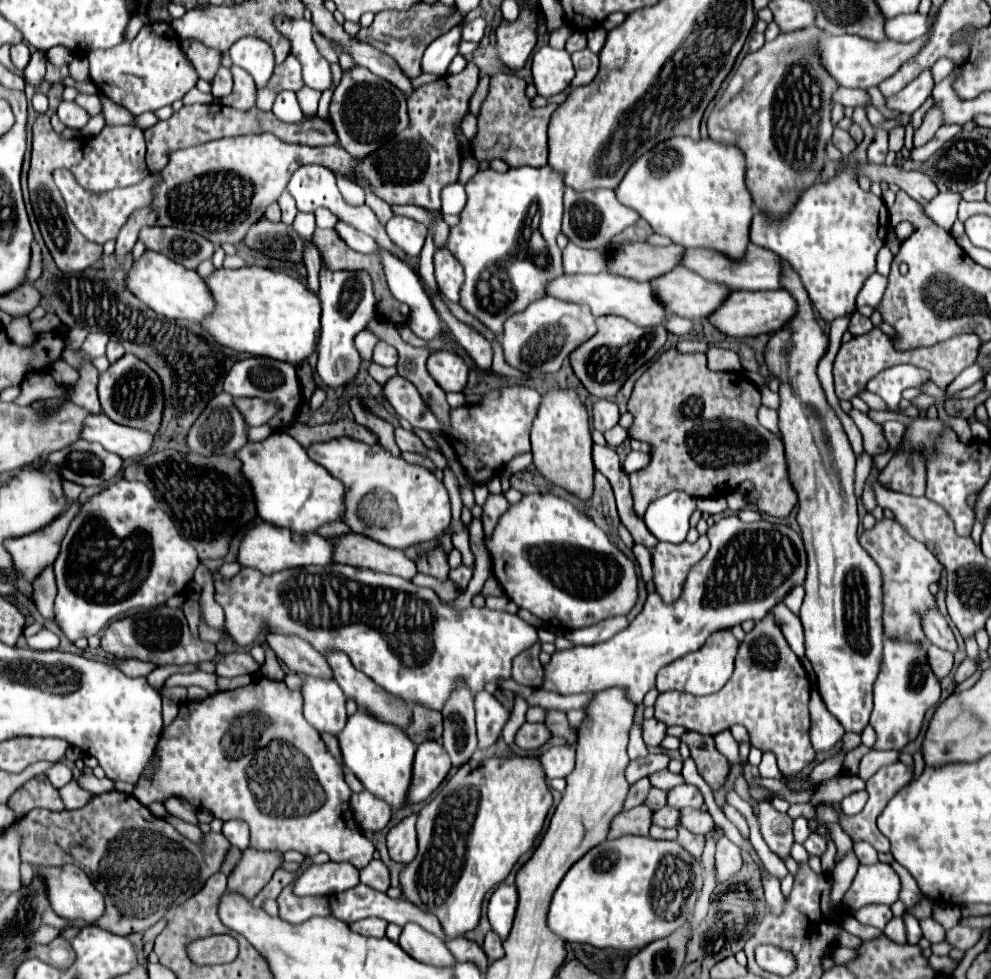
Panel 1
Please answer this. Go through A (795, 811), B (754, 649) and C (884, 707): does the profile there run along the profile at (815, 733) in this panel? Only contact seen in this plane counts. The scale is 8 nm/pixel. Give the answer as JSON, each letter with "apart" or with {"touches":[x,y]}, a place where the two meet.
{"A":"apart","B":{"touches":[809,722]},"C":"apart"}

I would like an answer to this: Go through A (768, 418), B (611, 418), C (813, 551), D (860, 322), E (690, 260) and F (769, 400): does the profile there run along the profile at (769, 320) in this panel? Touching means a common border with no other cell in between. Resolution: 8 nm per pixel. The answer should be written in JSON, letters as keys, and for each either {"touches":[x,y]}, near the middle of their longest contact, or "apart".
{"A":"apart","B":"apart","C":{"touches":[795,313]},"D":"apart","E":{"touches":[757,290]},"F":"apart"}

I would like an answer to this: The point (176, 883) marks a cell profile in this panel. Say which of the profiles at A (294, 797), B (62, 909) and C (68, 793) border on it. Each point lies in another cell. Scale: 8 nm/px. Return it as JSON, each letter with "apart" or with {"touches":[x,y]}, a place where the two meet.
{"A":{"touches":[138,800]},"B":{"touches":[90,881]},"C":{"touches":[79,807]}}

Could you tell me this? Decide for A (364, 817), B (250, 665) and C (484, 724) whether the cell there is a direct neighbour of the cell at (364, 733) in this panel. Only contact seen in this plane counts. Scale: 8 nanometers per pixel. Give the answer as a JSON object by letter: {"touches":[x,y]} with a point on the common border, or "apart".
{"A":{"touches":[379,797]},"B":"apart","C":"apart"}

